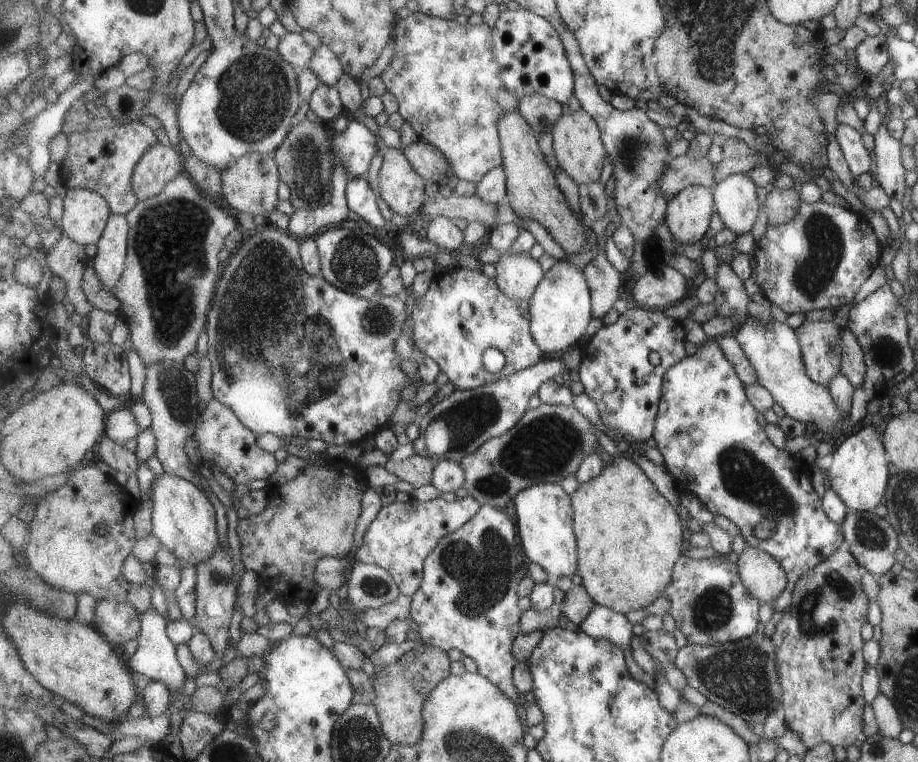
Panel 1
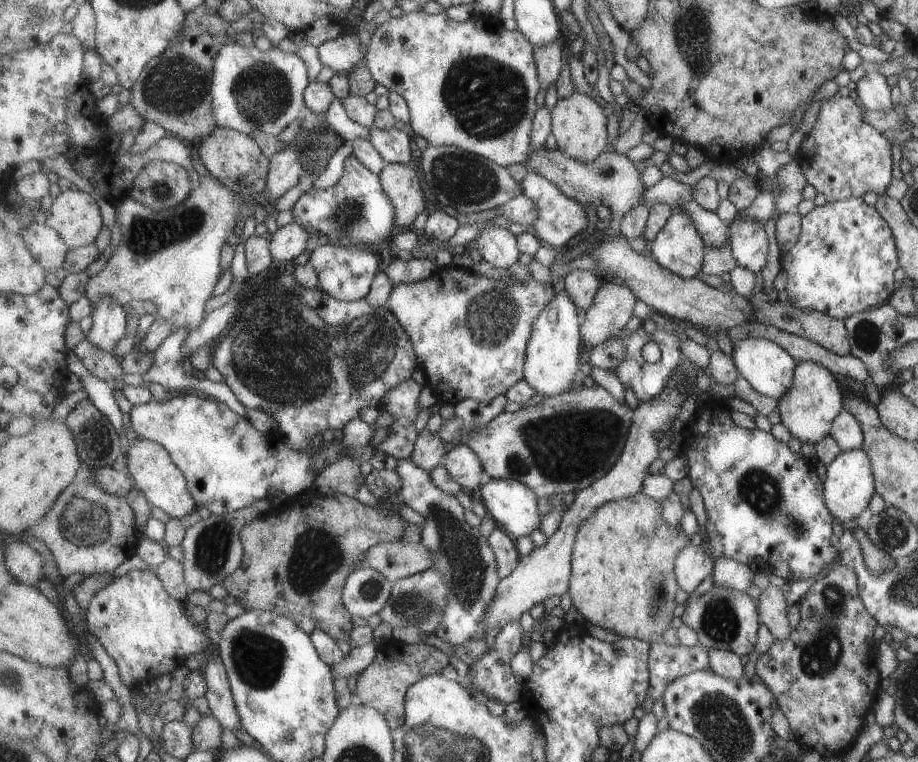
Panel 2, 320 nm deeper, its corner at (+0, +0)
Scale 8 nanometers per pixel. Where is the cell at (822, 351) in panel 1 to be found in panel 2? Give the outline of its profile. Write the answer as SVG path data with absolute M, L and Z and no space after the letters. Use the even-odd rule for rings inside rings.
M799 361L794 365L791 386L778 401L777 410L792 438L797 438L801 444L809 442L814 445L830 434L832 424L842 409L842 402L840 388L828 369L819 363Z

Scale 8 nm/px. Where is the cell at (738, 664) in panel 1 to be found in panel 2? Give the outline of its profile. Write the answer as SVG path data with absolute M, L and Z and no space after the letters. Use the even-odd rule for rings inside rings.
M655 643L650 652L649 668L651 676L648 694L656 699L664 696L672 680L693 671L710 669L710 656L701 644L688 647L683 644Z

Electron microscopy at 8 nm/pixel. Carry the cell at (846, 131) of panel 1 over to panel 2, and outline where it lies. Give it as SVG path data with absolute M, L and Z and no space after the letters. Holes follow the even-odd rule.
M834 94L820 102L819 112L793 158L801 167L804 179L827 201L857 198L865 192L883 194L891 182L891 150L889 142L862 119L862 110L847 95Z

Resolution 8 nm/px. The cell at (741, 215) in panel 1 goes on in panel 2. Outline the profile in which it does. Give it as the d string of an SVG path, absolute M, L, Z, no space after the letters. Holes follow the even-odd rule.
M736 217L730 225L730 242L739 266L755 274L765 270L769 256L766 225L749 217Z

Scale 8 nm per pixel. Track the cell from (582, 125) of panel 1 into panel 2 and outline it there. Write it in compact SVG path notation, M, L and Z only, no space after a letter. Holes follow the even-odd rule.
M579 89L568 97L558 99L552 109L552 133L558 140L558 147L564 153L588 163L595 161L603 151L609 150L607 110L603 105L597 97Z

